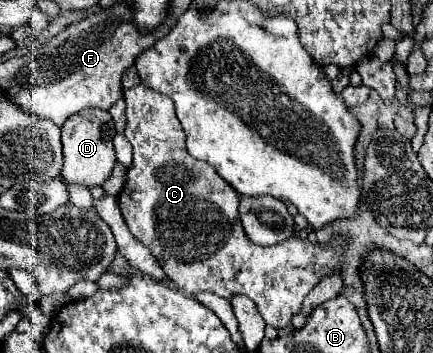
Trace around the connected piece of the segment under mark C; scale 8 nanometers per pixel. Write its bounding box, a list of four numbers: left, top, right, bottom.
[118,85,344,329]

